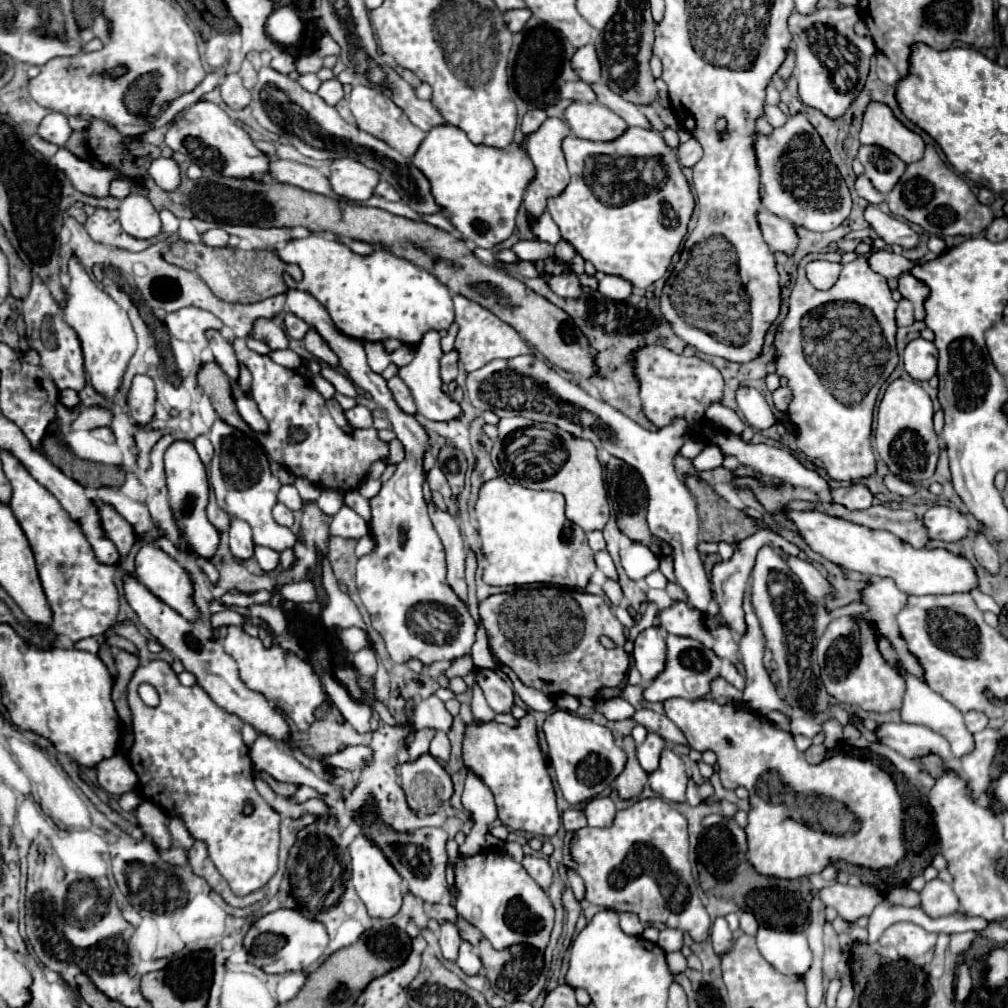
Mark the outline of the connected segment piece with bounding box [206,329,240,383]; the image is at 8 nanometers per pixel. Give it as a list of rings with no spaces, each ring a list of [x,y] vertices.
[[[210,329],[206,333],[206,337],[210,341],[210,349],[214,351],[216,363],[224,369],[224,373],[230,377],[230,381],[236,383],[238,381],[238,375],[240,375],[240,363],[238,363],[236,355],[234,355],[232,345],[218,331],[214,331],[214,329]]]

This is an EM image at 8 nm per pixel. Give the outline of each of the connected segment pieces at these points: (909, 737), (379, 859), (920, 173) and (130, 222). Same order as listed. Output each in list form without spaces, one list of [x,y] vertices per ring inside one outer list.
[[[884,723],[876,731],[878,739],[904,755],[906,759],[922,759],[926,755],[938,755],[944,763],[952,759],[952,751],[948,741],[922,725],[908,723]]]
[[[358,835],[352,841],[352,845],[348,847],[348,853],[352,859],[350,881],[352,881],[358,897],[366,905],[368,915],[370,917],[384,917],[384,919],[394,917],[402,905],[402,877],[398,875],[398,871],[390,865],[390,861],[384,857],[380,847],[374,845],[366,835]]]
[[[932,145],[926,147],[924,157],[906,165],[904,175],[894,185],[894,189],[886,195],[888,207],[896,217],[902,217],[910,223],[920,225],[926,233],[936,237],[946,235],[978,235],[982,233],[990,221],[994,219],[992,209],[982,205],[968,183],[958,177],[936,153]]]
[[[128,195],[118,207],[122,229],[136,239],[152,239],[160,233],[160,215],[142,195]]]

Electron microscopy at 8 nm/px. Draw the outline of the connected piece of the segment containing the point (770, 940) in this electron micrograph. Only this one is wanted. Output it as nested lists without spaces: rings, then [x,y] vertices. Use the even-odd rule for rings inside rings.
[[[760,927],[756,935],[762,957],[780,973],[802,977],[812,965],[812,951],[800,931],[776,931]]]

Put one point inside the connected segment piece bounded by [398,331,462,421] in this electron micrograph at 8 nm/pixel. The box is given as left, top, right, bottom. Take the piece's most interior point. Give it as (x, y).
(421, 374)

